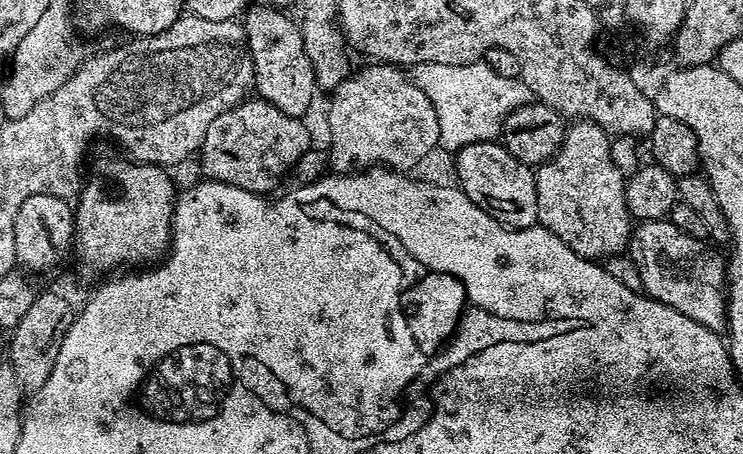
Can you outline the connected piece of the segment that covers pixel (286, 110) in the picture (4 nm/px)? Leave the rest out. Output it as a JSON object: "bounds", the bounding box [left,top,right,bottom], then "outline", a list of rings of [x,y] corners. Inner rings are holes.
{"bounds":[242,3,318,117],"outline":[[[253,3],[242,17],[248,49],[254,62],[255,91],[259,99],[278,106],[282,114],[307,117],[312,99],[318,93],[318,85],[312,60],[306,54],[300,25],[293,17],[291,20],[287,16],[287,11],[264,4]]]}

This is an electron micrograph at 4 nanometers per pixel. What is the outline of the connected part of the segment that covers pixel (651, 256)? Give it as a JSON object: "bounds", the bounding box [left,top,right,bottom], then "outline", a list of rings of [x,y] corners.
{"bounds":[626,218,726,330],"outline":[[[668,218],[639,221],[628,237],[626,249],[634,266],[638,266],[638,274],[642,274],[642,286],[647,295],[678,310],[678,314],[686,314],[686,318],[694,318],[694,322],[702,326],[720,330],[726,324],[726,260],[715,251],[719,252],[708,240],[699,240],[690,234],[682,234],[678,226],[674,226]]]}

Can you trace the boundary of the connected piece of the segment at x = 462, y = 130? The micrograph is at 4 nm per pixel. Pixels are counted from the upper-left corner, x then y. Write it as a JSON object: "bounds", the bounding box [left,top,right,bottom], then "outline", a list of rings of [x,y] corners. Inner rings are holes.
{"bounds":[412,61,534,152],"outline":[[[483,61],[458,66],[417,64],[413,67],[412,77],[413,83],[423,90],[435,108],[439,126],[438,146],[450,152],[457,152],[474,142],[497,139],[503,131],[505,118],[534,98],[523,80],[495,74]]]}

